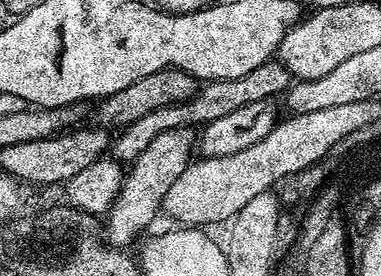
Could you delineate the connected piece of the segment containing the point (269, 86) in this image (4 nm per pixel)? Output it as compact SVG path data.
M269 61L258 65L258 69L250 69L250 73L245 73L242 77L209 79L193 93L189 100L154 109L123 128L117 134L120 136L117 139L115 136L111 144L111 154L121 164L130 165L142 153L142 149L146 149L146 145L150 145L154 137L166 133L166 129L179 127L198 129L210 121L218 121L218 117L226 117L226 113L234 113L234 109L242 109L242 105L254 105L254 101L283 96L293 82L294 76L279 61Z

